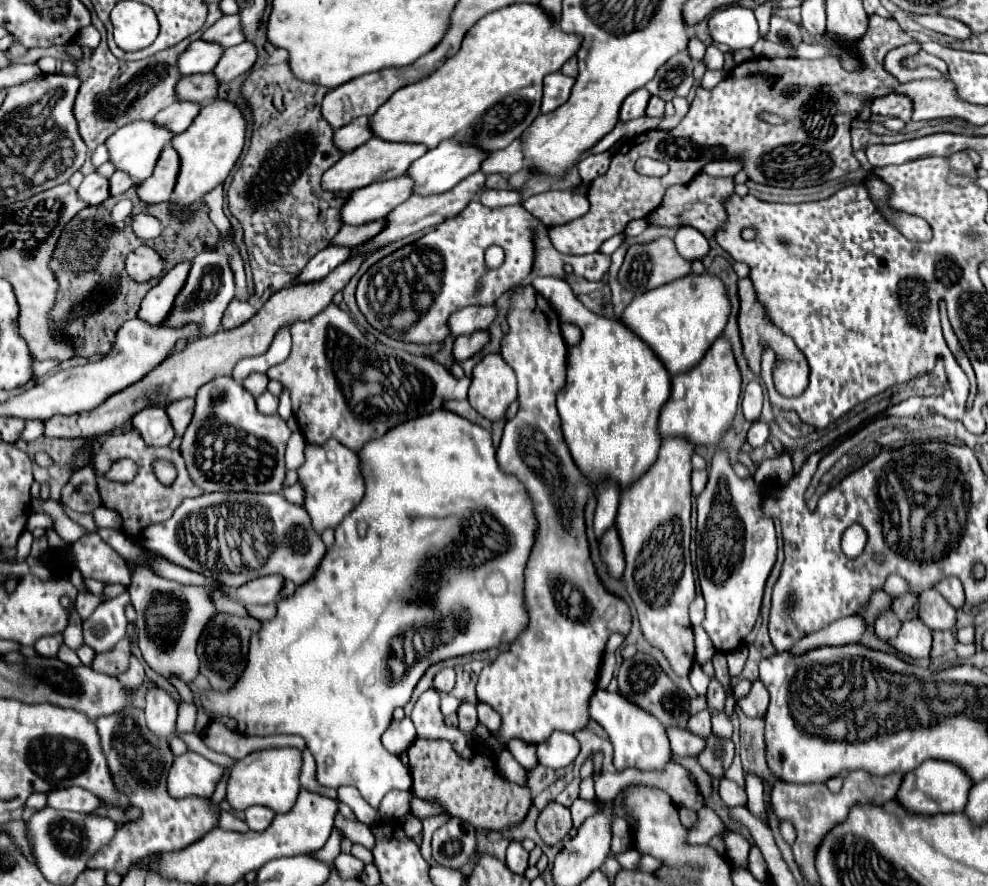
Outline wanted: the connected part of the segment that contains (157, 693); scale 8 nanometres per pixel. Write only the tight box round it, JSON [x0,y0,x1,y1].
[146,687,176,737]

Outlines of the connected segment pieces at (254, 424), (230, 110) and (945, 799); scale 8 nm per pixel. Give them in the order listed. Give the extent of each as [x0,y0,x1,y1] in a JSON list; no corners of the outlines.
[[180,377,290,493],[172,99,246,207],[896,759,972,815]]

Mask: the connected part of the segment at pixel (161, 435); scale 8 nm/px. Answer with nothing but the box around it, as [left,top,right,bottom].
[132,407,174,447]

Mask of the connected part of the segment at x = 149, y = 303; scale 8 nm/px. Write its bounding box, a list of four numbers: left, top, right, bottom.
[138,261,192,325]

